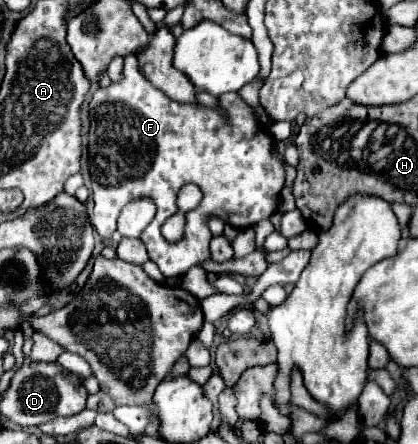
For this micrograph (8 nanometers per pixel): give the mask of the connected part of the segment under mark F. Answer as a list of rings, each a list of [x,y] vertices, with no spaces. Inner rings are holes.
[[[127,56],[127,58],[125,58],[123,72],[121,72],[121,80],[113,82],[113,84],[107,86],[107,88],[97,88],[97,90],[93,92],[91,102],[89,102],[89,174],[91,174],[91,188],[93,188],[93,190],[91,190],[91,192],[93,192],[91,196],[93,196],[93,202],[95,202],[95,206],[93,206],[93,210],[91,210],[91,216],[89,216],[91,226],[95,226],[95,230],[99,232],[99,236],[107,240],[107,238],[111,238],[111,234],[115,232],[117,216],[119,216],[121,208],[123,208],[129,200],[139,198],[139,196],[149,196],[149,198],[153,198],[155,204],[157,204],[157,214],[155,214],[155,218],[151,220],[151,224],[143,230],[143,244],[145,244],[145,248],[147,248],[147,252],[149,252],[149,258],[159,266],[159,270],[161,270],[167,278],[183,276],[191,266],[210,259],[210,252],[203,251],[203,245],[208,246],[211,240],[211,232],[209,232],[209,226],[207,226],[207,222],[209,222],[211,216],[221,218],[225,224],[229,224],[229,226],[233,226],[233,228],[249,228],[249,226],[255,226],[255,224],[261,222],[261,220],[267,220],[267,218],[269,218],[273,212],[277,212],[277,208],[279,208],[279,194],[281,194],[283,182],[285,182],[285,168],[283,168],[281,160],[279,160],[277,154],[275,154],[275,144],[273,144],[275,140],[273,140],[273,136],[269,134],[269,130],[265,130],[265,128],[253,118],[253,108],[251,108],[249,104],[245,104],[245,102],[239,98],[239,94],[223,94],[223,96],[219,96],[217,102],[219,102],[219,104],[217,104],[215,108],[207,108],[207,106],[193,104],[193,102],[181,104],[181,102],[169,100],[161,90],[157,90],[157,88],[139,72],[139,68],[137,68],[137,58],[133,58],[133,56]],[[189,182],[193,182],[193,184],[197,184],[197,186],[201,188],[203,200],[199,202],[197,208],[193,208],[193,210],[189,210],[189,212],[185,214],[185,234],[183,234],[181,240],[177,240],[177,242],[171,244],[171,242],[167,242],[167,240],[163,238],[161,226],[165,224],[165,220],[167,220],[169,216],[177,214],[177,210],[179,210],[179,208],[177,208],[177,192],[179,192],[181,186],[185,186],[185,184],[189,184]]]

